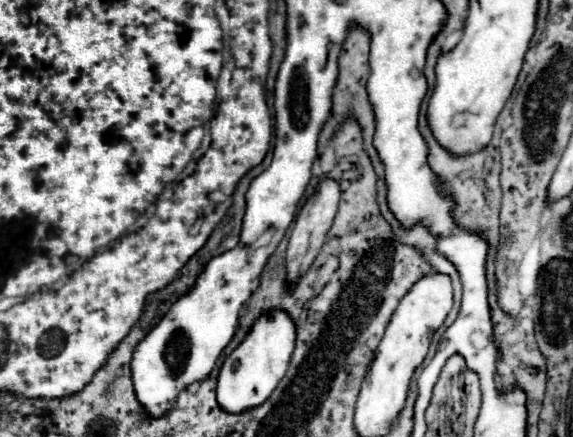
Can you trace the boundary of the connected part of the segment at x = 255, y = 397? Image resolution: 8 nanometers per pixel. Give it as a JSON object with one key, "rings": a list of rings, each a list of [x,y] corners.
{"rings":[[[270,310],[262,314],[242,344],[224,360],[224,368],[218,374],[218,404],[226,412],[244,412],[262,404],[278,386],[282,376],[286,374],[288,362],[292,358],[296,344],[296,324],[284,310]]]}

